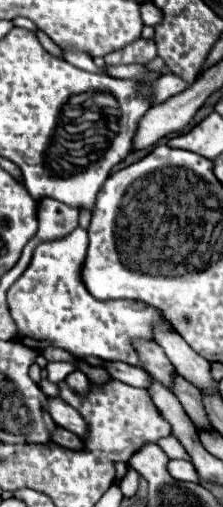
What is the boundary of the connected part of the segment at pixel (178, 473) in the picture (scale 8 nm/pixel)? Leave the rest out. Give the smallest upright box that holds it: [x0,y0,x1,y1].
[167,460,199,482]

